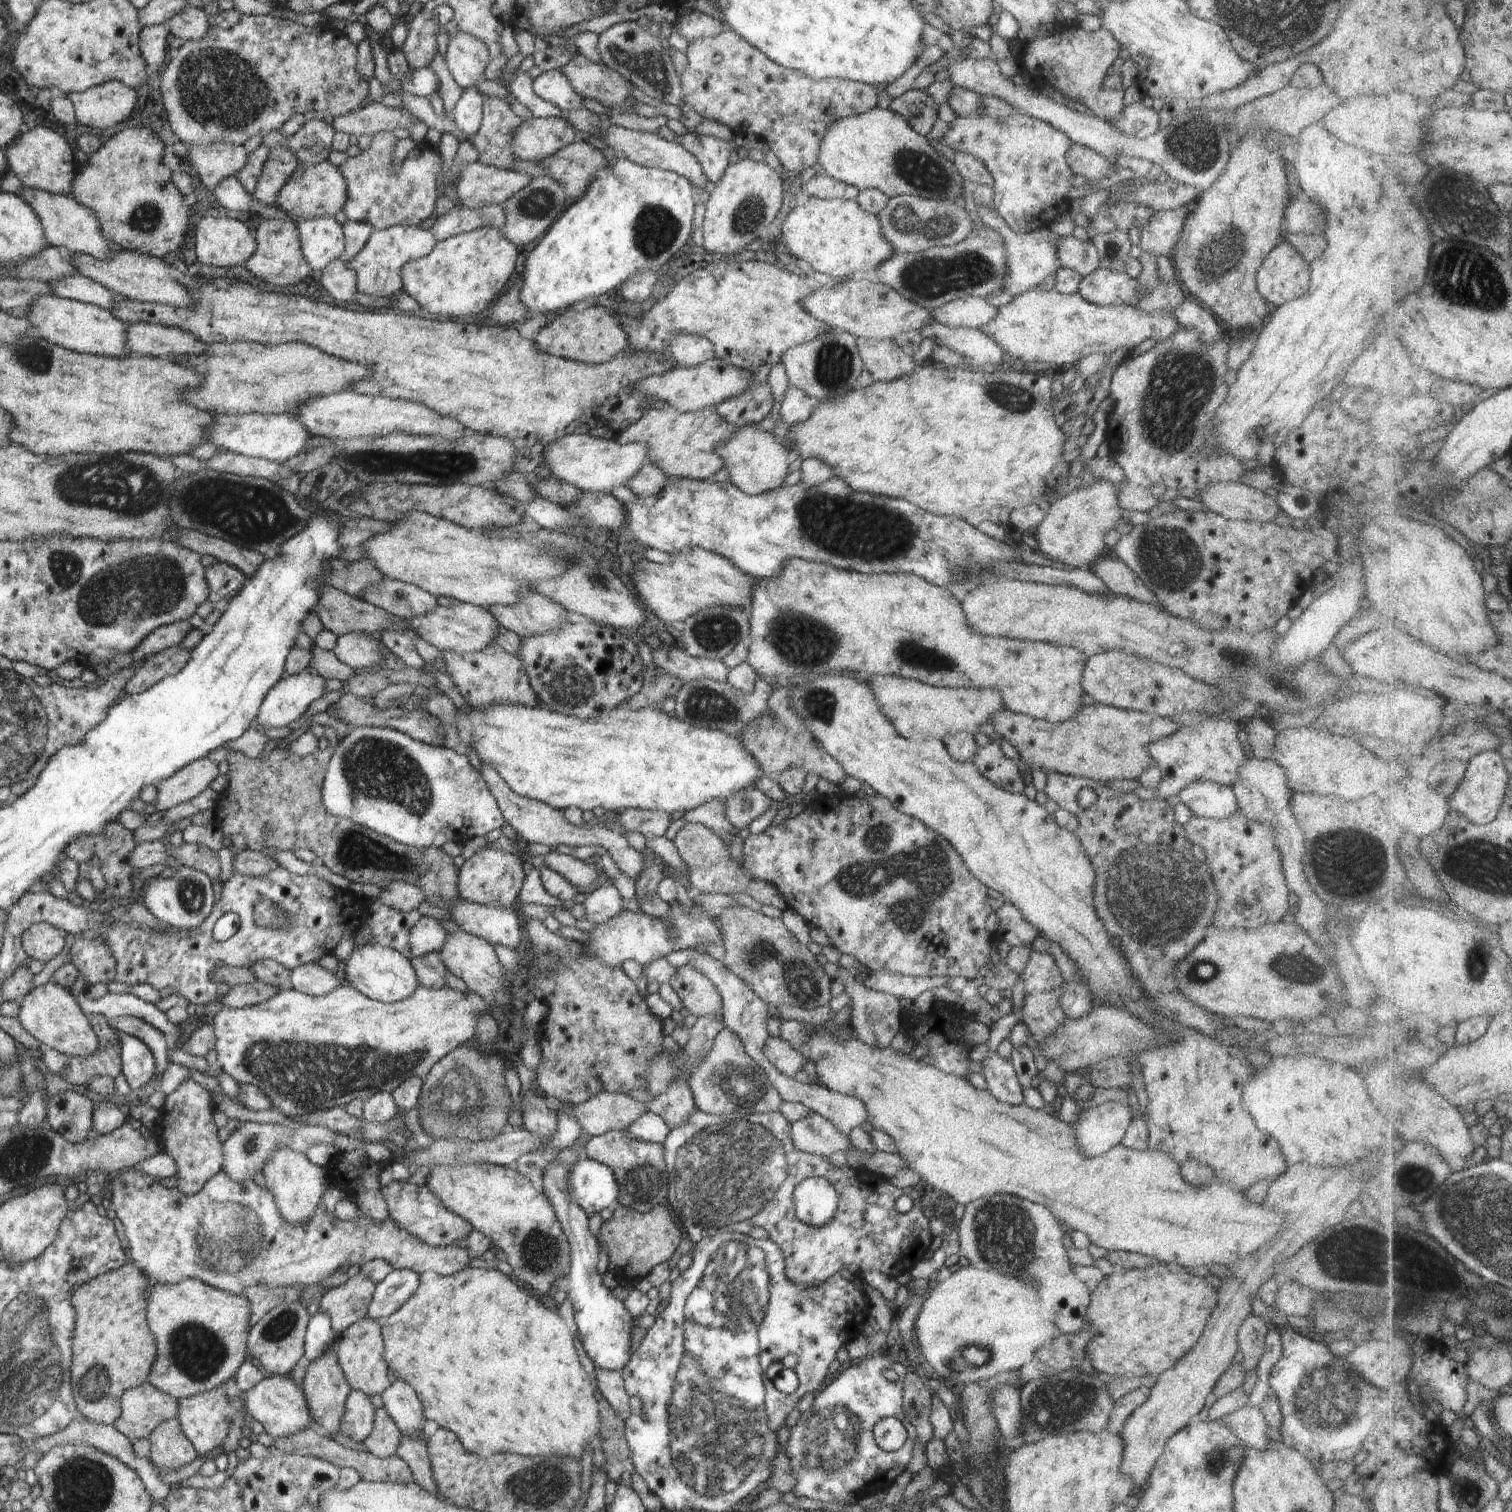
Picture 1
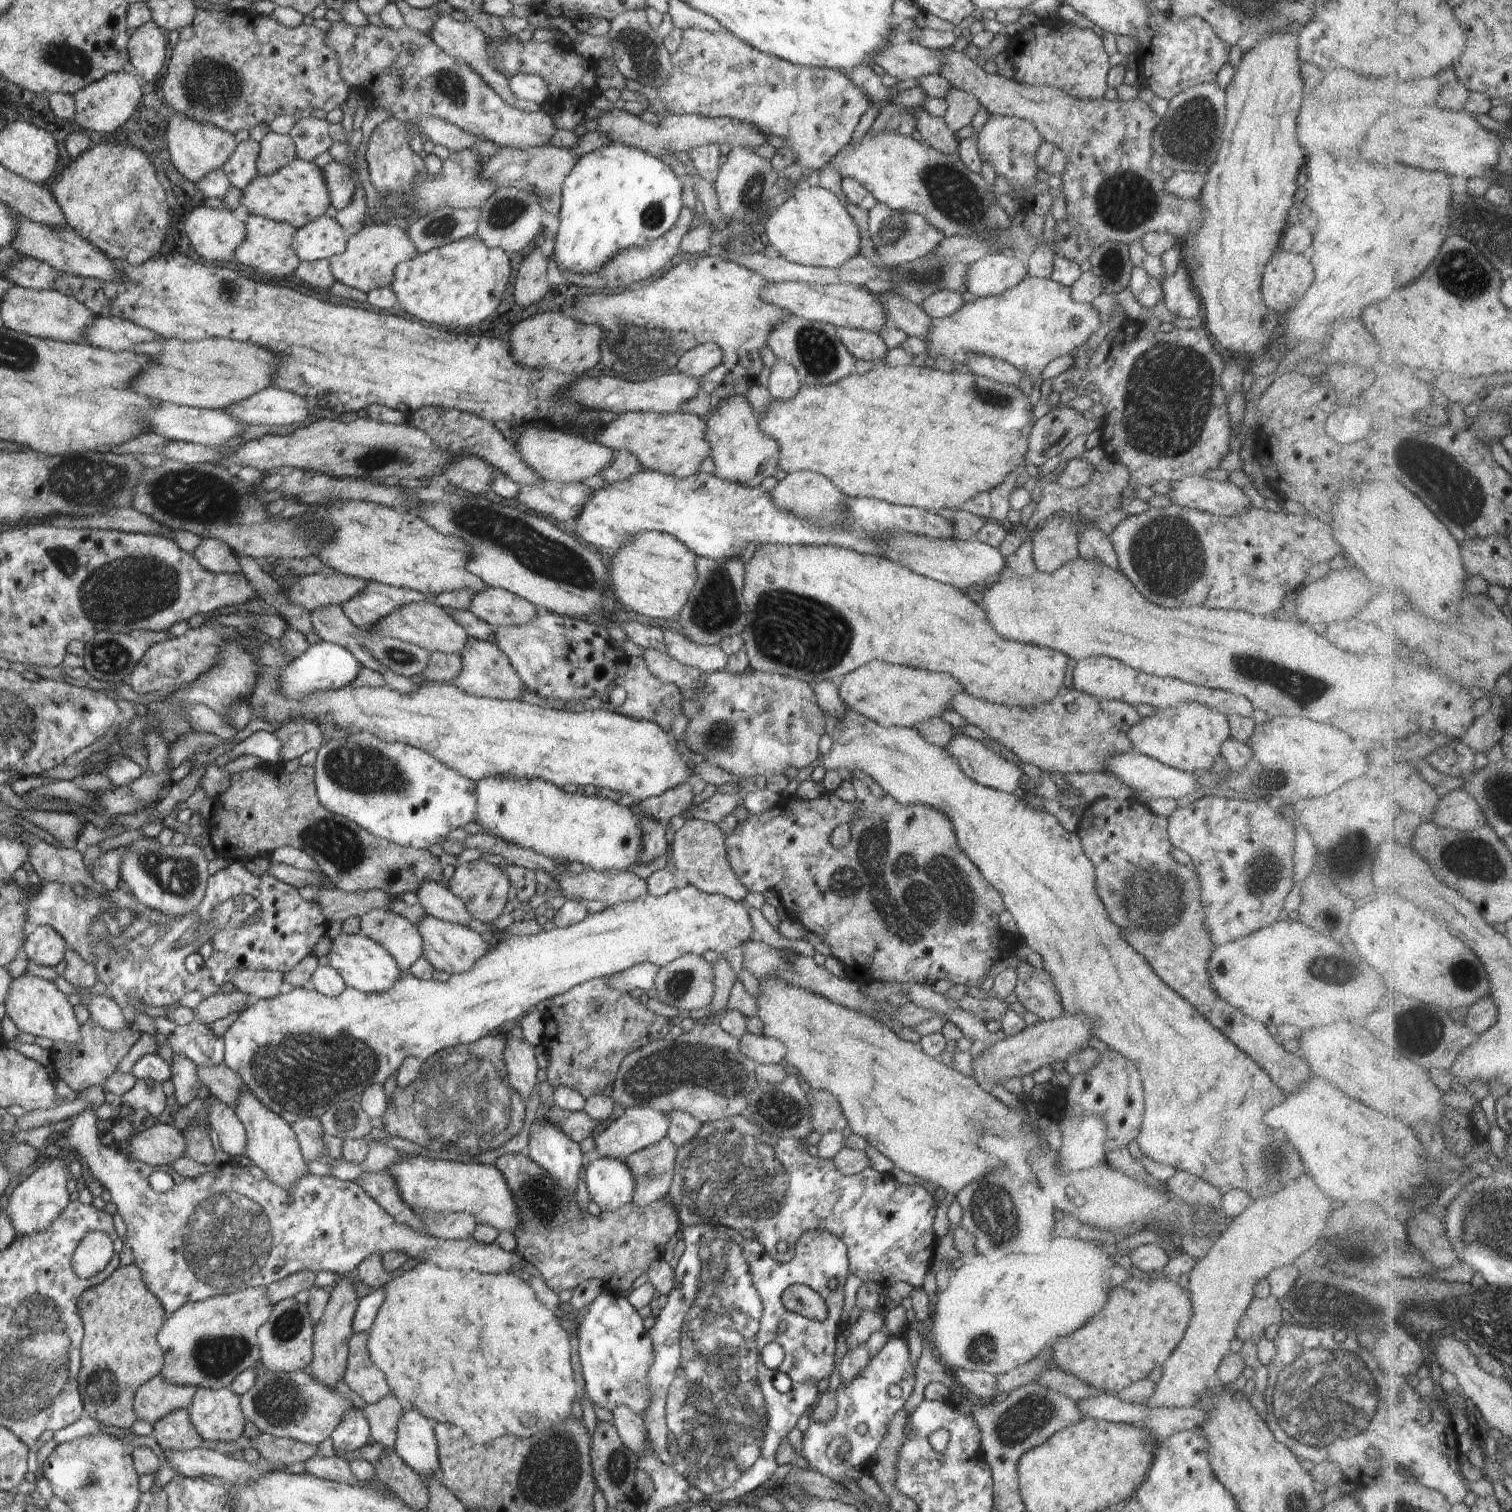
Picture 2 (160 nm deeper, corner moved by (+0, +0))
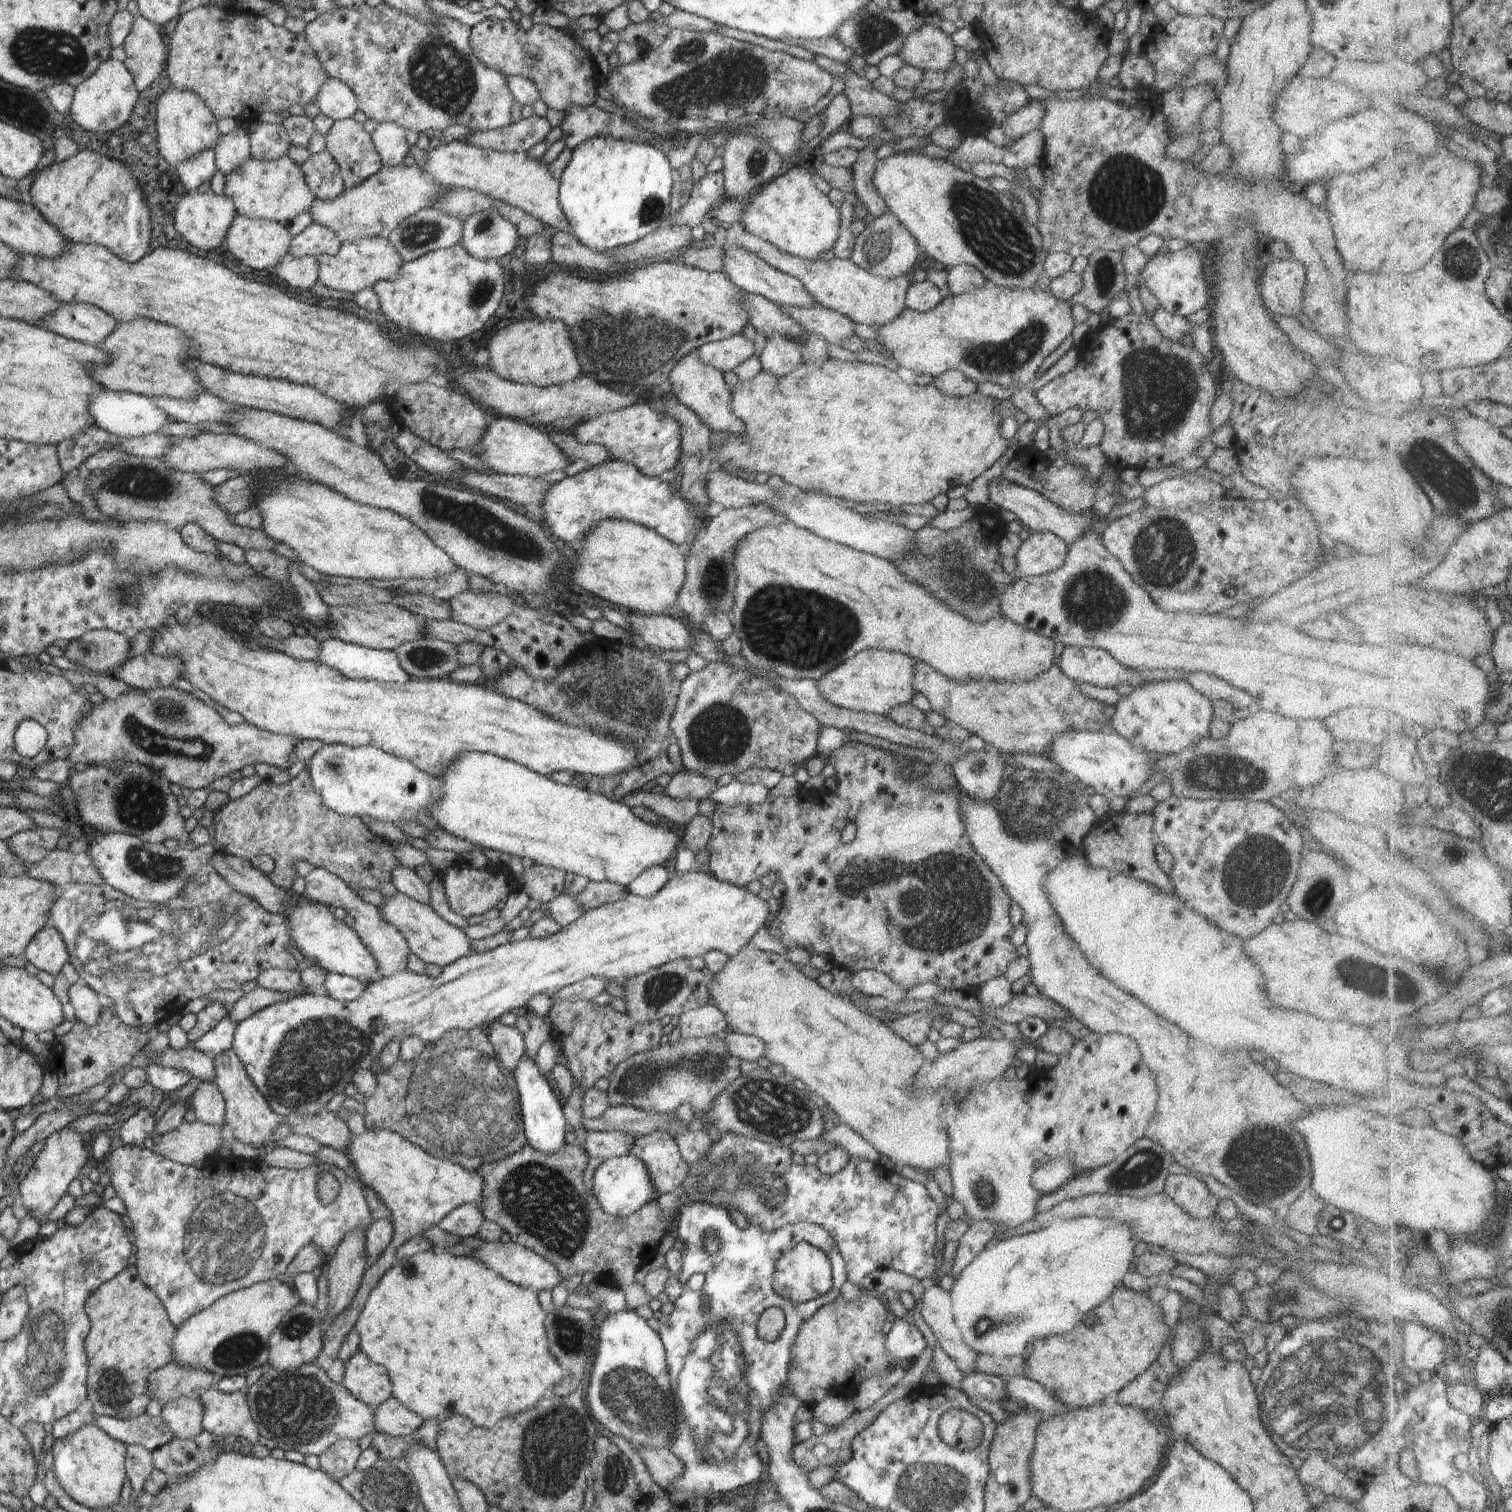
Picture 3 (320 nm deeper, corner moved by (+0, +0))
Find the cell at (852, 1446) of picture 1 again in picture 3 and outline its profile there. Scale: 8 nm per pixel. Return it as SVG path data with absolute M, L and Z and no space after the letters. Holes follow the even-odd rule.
M902 1316L893 1321L890 1332L885 1335L885 1347L891 1362L891 1370L899 1366L902 1360L917 1359L926 1346L927 1342L921 1330Z

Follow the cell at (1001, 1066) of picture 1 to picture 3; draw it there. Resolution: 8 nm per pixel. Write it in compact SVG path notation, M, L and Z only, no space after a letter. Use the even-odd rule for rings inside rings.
M862 969L859 971L850 972L851 974L851 983L854 987L854 990L866 994L866 996L882 996L882 998L887 998L890 1004L900 1002L904 1000L906 991L902 985L896 984L896 981L893 981L889 976L886 976L884 973L874 969Z

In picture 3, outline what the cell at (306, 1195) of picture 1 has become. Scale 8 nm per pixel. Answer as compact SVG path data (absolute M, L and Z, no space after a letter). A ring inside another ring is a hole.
M230 1047L213 1057L216 1086L220 1089L225 1100L225 1124L227 1132L246 1144L262 1146L264 1140L268 1140L272 1133L281 1125L277 1115L260 1094L256 1085L246 1074L236 1051Z

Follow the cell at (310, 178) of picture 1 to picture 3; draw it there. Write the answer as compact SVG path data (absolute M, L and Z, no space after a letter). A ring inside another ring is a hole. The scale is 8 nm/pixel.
M286 155L267 161L254 157L244 160L235 172L226 175L223 194L233 200L238 215L283 224L291 222L296 214L306 212L316 199L311 188L308 188L299 164Z

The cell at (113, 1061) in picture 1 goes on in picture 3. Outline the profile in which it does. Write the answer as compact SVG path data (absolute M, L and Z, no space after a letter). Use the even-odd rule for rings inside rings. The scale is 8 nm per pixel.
M105 1001L95 1025L88 1026L82 1021L76 1021L69 1032L54 1037L47 1056L47 1067L58 1076L59 1089L56 1097L70 1098L92 1086L102 1084L115 1072L128 1066L141 1047L149 1041L147 1033L124 1024L114 1005Z

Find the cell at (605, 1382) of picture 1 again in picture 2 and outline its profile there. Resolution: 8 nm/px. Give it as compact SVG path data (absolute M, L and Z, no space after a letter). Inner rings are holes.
M624 1405L616 1407L612 1413L614 1418L613 1427L619 1434L620 1440L637 1457L644 1456L649 1450L649 1442L643 1418Z

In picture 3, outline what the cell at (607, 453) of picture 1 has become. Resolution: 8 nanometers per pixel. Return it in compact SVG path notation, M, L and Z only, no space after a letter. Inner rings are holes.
M504 416L490 417L486 432L481 436L482 452L476 456L494 473L537 478L542 474L562 470L569 460L547 435L548 429Z

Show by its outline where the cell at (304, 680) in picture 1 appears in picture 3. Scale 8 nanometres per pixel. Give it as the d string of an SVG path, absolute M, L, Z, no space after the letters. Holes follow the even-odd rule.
M328 636L321 642L319 657L316 661L327 664L349 679L378 681L381 683L405 683L411 676L402 668L394 651L386 649L371 649L352 643L347 643Z

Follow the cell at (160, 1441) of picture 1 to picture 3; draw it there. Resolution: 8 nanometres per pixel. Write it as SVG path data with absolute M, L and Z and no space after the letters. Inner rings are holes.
M194 1395L164 1403L160 1417L174 1435L183 1439L193 1439L203 1431L203 1404Z

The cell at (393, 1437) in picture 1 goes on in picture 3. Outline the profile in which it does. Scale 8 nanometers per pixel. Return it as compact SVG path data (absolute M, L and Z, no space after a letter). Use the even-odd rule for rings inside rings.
M394 1396L380 1403L374 1409L375 1432L391 1437L401 1437L423 1425L424 1419L409 1408L406 1408Z

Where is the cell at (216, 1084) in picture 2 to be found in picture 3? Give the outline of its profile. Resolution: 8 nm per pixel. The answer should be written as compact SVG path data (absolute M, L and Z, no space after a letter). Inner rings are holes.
M190 1045L179 1051L169 1046L164 1052L153 1056L148 1065L184 1069L193 1077L200 1078L202 1081L210 1081L211 1083L214 1083L213 1080L215 1079L213 1057L210 1054L200 1052Z

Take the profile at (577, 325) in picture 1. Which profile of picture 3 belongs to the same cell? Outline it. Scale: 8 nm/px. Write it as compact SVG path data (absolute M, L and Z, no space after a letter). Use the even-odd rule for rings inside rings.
M531 318L508 324L490 338L488 354L489 366L493 371L500 378L513 383L549 387L576 380L576 376L582 374L581 365L576 364L568 330L559 320Z

